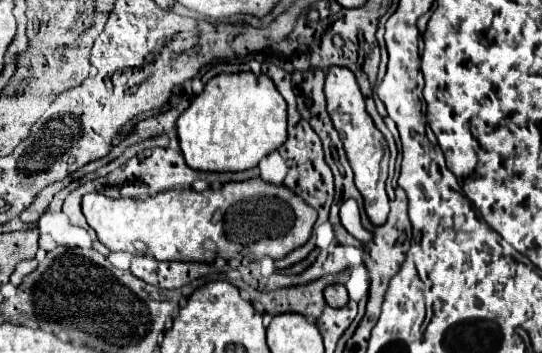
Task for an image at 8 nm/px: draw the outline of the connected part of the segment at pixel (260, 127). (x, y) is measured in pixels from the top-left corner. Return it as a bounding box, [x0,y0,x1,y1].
[176,71,288,173]

